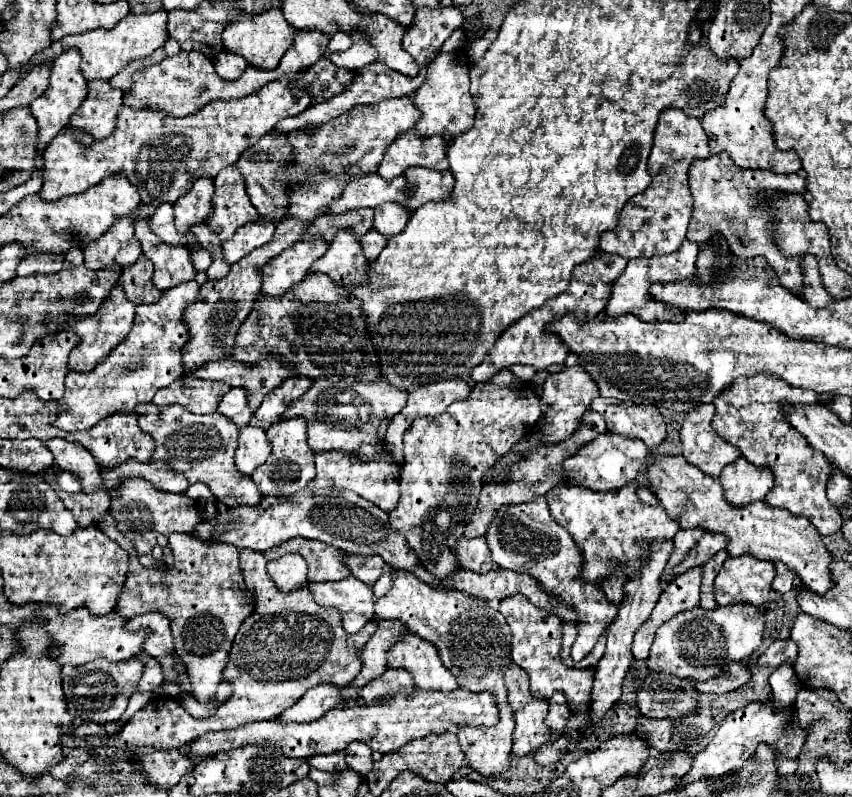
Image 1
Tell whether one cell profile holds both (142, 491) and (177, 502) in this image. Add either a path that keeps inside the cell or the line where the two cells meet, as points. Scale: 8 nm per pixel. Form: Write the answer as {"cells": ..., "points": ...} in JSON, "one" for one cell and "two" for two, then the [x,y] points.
{"cells":"one","points":[[158,507]]}

